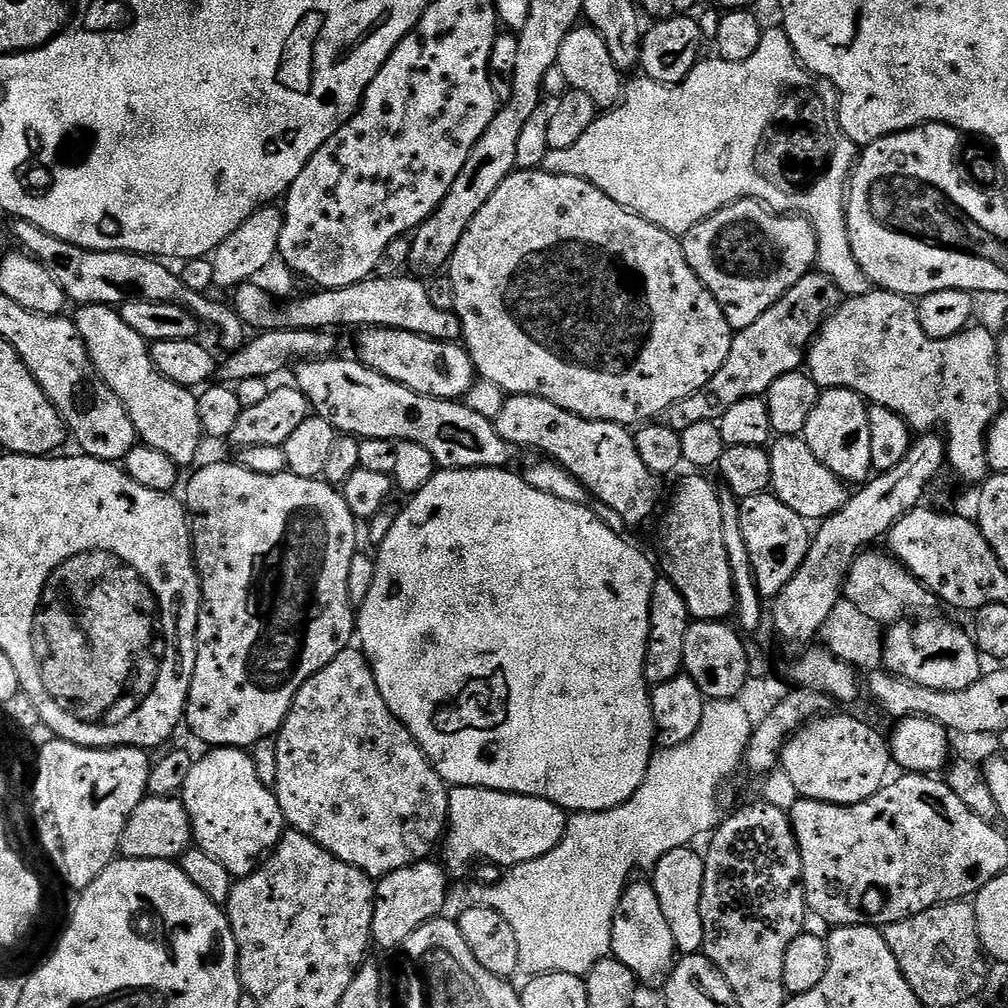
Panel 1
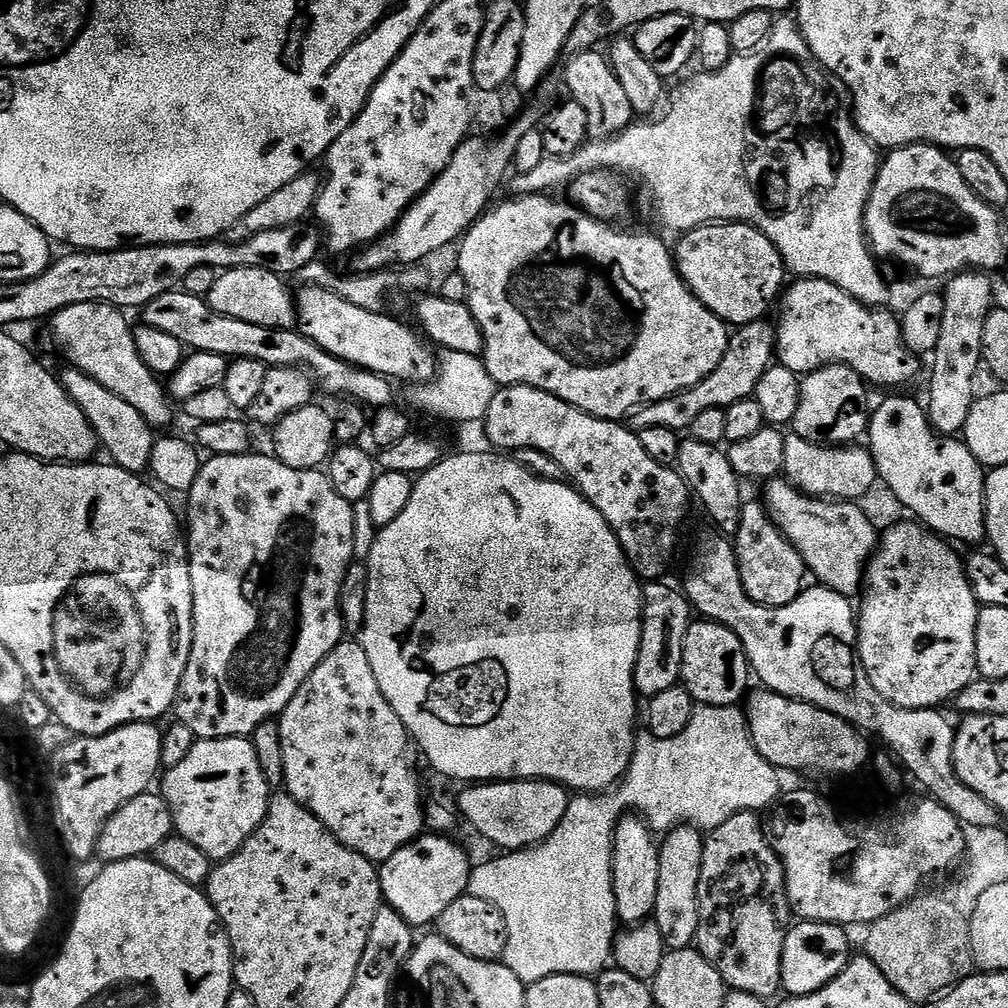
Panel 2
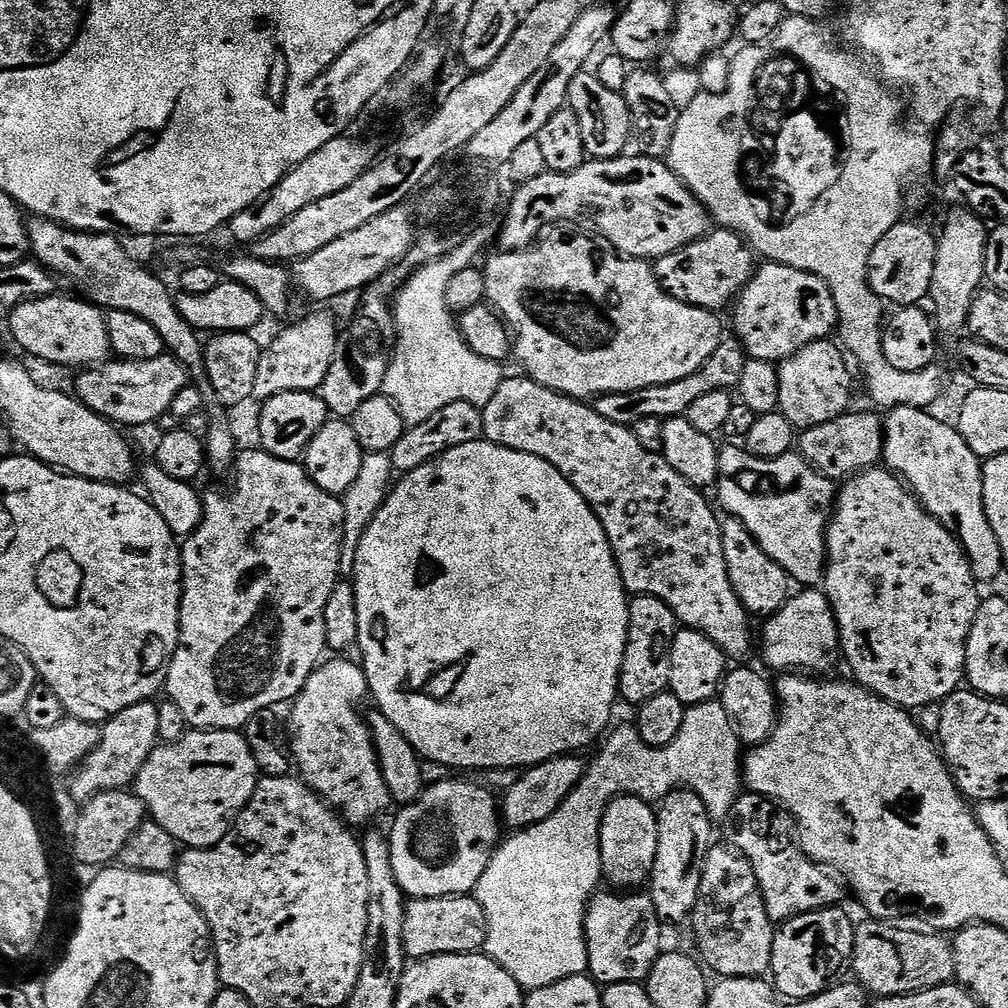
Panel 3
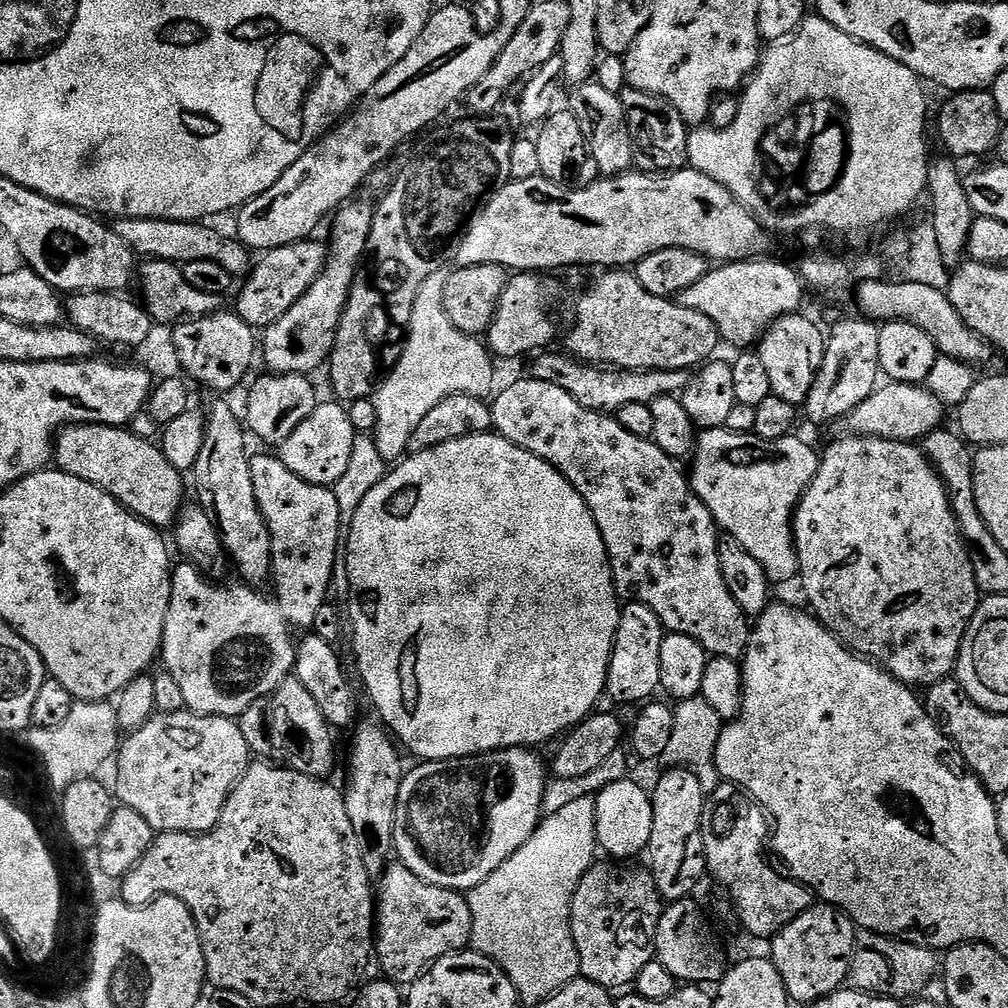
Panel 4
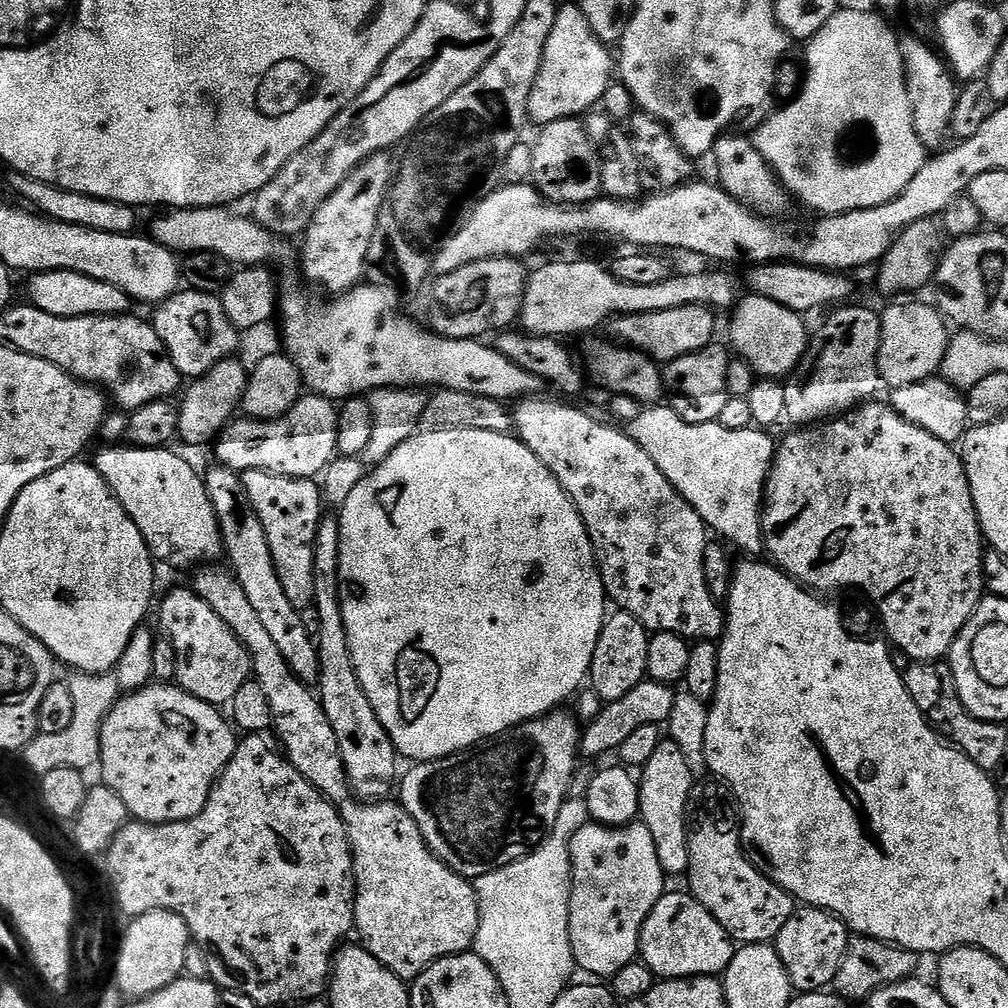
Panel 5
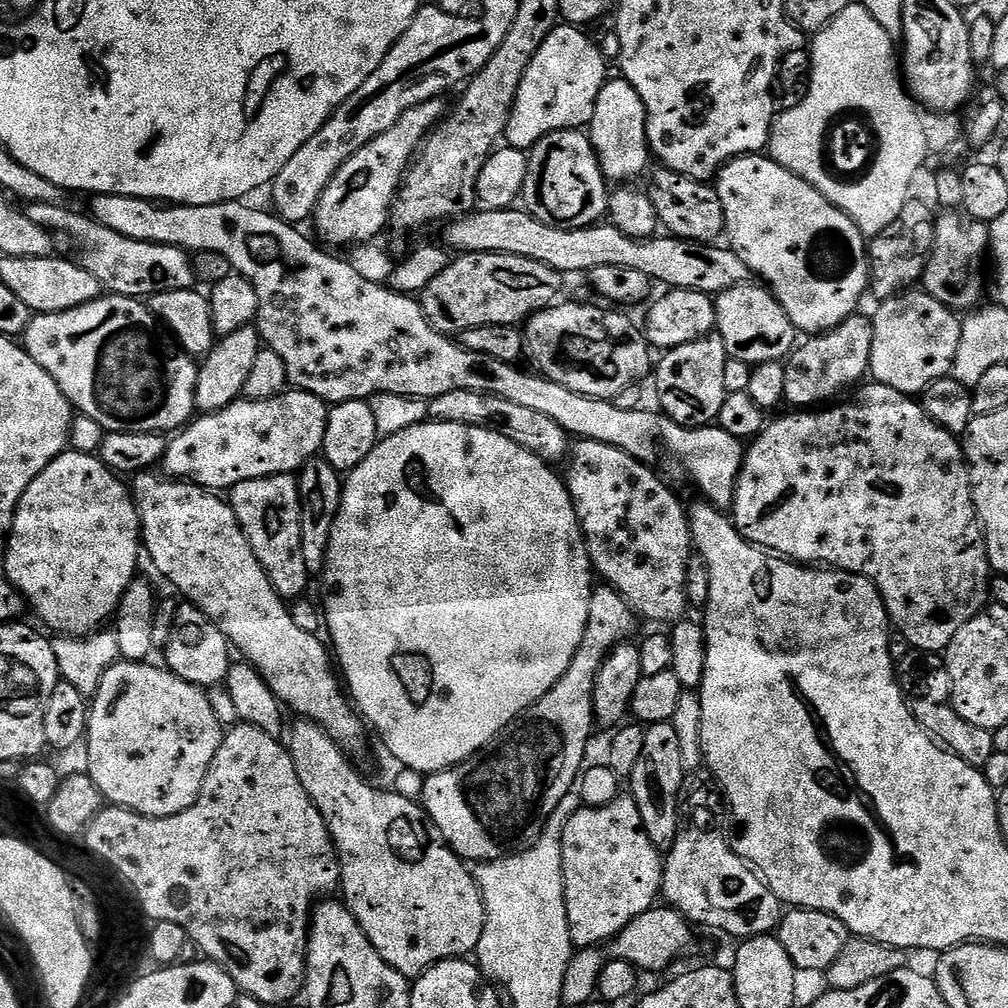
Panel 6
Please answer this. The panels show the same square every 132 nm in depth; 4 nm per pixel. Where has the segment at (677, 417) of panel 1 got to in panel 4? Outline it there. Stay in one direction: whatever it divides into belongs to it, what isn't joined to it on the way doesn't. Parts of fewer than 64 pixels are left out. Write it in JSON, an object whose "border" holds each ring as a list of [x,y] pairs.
{"border":[[[545,351],[533,359],[537,360],[532,364],[531,379],[550,382],[554,386],[560,387],[561,390],[566,390],[566,394],[570,394],[570,398],[574,398],[574,402],[578,402],[578,406],[586,406],[586,410],[605,414],[614,414],[618,410],[622,410],[622,406],[631,406],[634,402],[652,405],[663,396],[679,397],[693,378],[693,373],[687,368],[635,372],[629,368],[585,364],[563,351],[560,351],[561,353],[552,351]]]}

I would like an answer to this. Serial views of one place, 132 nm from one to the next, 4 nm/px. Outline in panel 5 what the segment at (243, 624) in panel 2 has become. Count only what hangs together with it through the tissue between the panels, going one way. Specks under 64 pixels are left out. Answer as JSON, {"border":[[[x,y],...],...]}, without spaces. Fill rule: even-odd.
{"border":[[[250,470],[243,473],[244,489],[260,515],[266,538],[278,570],[278,578],[290,586],[294,606],[305,609],[314,598],[314,550],[316,535],[322,519],[322,488],[315,479],[295,480],[289,476],[275,476],[272,472]],[[191,587],[176,588],[162,600],[158,612],[160,608],[163,635],[174,646],[174,654],[178,654],[175,683],[207,704],[227,705],[234,694],[242,690],[244,683],[253,679],[252,656],[244,649],[234,630],[230,630],[230,626],[226,626],[226,622],[222,622],[222,618],[218,618]]]}

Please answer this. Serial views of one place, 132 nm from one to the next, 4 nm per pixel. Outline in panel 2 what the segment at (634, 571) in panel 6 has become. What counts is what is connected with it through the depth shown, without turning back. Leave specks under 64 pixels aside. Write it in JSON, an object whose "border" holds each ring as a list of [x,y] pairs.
{"border":[[[510,384],[501,387],[490,402],[490,410],[486,410],[482,421],[484,432],[488,435],[488,440],[493,449],[508,450],[504,448],[533,448],[536,452],[541,452],[544,456],[549,456],[562,471],[565,472],[567,479],[578,489],[580,495],[585,496],[587,500],[595,506],[598,514],[602,514],[602,518],[606,518],[606,522],[610,526],[610,530],[618,538],[618,542],[622,546],[622,550],[628,559],[628,565],[635,570],[637,576],[644,582],[656,582],[661,579],[660,576],[668,568],[668,563],[672,560],[672,555],[676,552],[676,535],[680,532],[680,527],[684,524],[684,515],[688,512],[688,500],[690,501],[690,493],[688,485],[685,484],[684,479],[680,477],[679,472],[675,467],[659,464],[654,462],[654,458],[650,458],[650,454],[646,454],[646,450],[642,450],[642,442],[639,435],[633,432],[631,428],[625,426],[623,423],[615,420],[603,420],[597,416],[586,414],[582,410],[578,410],[574,406],[570,406],[566,402],[562,402],[562,398],[558,398],[554,394],[546,394],[546,390],[538,390],[534,386],[526,386],[525,384]]]}

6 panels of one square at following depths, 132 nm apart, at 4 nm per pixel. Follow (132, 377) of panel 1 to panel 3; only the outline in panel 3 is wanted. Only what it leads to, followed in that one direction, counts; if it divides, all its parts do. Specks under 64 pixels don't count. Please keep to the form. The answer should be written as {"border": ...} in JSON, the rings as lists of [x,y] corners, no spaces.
{"border":[[[60,295],[27,300],[13,310],[10,325],[17,346],[48,364],[61,364],[64,368],[84,370],[105,363],[112,352],[105,309],[96,307],[84,298],[71,300],[68,296]]]}

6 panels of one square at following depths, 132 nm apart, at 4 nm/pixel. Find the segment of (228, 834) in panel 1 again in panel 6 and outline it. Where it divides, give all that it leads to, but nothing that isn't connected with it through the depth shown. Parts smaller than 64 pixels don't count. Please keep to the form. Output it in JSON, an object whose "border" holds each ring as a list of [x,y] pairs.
{"border":[[[121,659],[106,674],[102,674],[102,682],[98,686],[95,696],[91,697],[88,709],[88,731],[86,733],[86,745],[88,744],[88,765],[86,771],[89,778],[98,786],[105,801],[117,808],[125,808],[131,812],[137,812],[140,816],[153,816],[154,818],[166,818],[174,814],[182,814],[198,798],[202,790],[202,782],[206,782],[206,774],[210,770],[210,762],[214,762],[214,754],[218,754],[218,746],[222,739],[222,727],[212,704],[208,701],[209,693],[203,688],[197,688],[195,684],[178,678],[167,667],[152,664],[153,662],[141,662],[138,660]]]}

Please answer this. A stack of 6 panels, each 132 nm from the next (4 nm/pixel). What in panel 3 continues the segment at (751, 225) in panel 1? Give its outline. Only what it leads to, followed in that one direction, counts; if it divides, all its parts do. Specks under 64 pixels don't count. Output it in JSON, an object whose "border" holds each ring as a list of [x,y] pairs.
{"border":[[[712,230],[701,240],[658,257],[654,261],[654,271],[662,290],[678,302],[686,302],[695,308],[721,310],[727,309],[752,281],[752,259],[754,253],[739,232]]]}

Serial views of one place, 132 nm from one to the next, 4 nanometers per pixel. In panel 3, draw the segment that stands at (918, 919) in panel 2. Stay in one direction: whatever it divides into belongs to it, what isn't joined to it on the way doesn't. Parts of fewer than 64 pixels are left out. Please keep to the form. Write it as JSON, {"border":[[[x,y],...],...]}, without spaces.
{"border":[[[871,918],[865,919],[865,924],[862,922],[856,924],[856,937],[854,938],[854,950],[852,951],[852,963],[850,965],[851,971],[856,971],[854,976],[855,983],[859,984],[864,989],[865,993],[871,994],[873,997],[879,998],[881,996],[901,996],[902,994],[910,994],[911,992],[921,992],[922,990],[930,990],[937,988],[943,984],[953,983],[956,971],[954,970],[954,950],[952,949],[951,939],[945,938],[940,934],[933,934],[928,930],[920,930],[924,932],[911,932],[908,928],[900,928],[904,926],[897,926],[892,922],[885,922],[883,920],[874,920]]]}

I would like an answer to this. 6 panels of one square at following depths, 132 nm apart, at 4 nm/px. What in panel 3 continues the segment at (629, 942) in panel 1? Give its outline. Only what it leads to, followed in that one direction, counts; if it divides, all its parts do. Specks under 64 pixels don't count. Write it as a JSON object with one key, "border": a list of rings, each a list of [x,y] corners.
{"border":[[[620,796],[611,800],[602,818],[600,827],[600,857],[602,866],[600,871],[603,879],[608,880],[613,889],[636,890],[639,884],[647,885],[652,878],[654,858],[658,854],[658,822],[656,821],[657,809],[649,801],[640,800],[637,796]]]}

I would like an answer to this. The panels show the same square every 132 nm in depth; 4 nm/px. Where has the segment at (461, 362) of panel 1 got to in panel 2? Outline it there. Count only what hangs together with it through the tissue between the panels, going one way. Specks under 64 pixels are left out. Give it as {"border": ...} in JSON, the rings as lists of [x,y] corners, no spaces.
{"border":[[[307,286],[299,290],[301,292],[297,291],[294,296],[296,328],[334,358],[353,364],[356,368],[365,368],[367,372],[387,376],[396,382],[405,380],[408,386],[435,380],[438,360],[433,349],[402,321],[384,316],[383,311],[362,310],[362,306],[354,306],[354,302],[346,302],[346,298],[338,298],[338,294],[328,290]]]}

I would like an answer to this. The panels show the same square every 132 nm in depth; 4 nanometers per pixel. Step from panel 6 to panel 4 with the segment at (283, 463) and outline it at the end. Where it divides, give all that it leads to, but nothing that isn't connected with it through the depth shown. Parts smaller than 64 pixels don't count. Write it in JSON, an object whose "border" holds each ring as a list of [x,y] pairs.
{"border":[[[317,403],[314,414],[286,438],[286,442],[278,445],[278,459],[284,463],[286,470],[298,474],[311,484],[333,486],[342,477],[349,465],[355,438],[358,435],[356,428],[348,417],[348,408],[343,403]]]}

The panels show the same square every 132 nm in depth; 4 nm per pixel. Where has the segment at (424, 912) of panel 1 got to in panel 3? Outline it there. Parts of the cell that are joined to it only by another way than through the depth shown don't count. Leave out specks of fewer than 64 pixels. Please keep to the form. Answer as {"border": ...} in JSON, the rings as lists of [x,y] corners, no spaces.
{"border":[[[440,780],[437,784],[429,783],[416,801],[401,807],[398,812],[390,831],[390,858],[394,878],[398,878],[398,886],[402,886],[405,897],[425,900],[471,893],[502,840],[498,796],[472,780]]]}

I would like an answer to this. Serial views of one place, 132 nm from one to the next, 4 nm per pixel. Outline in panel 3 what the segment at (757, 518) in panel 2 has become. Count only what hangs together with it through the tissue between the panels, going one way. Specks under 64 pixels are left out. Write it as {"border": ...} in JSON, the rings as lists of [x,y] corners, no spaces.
{"border":[[[725,515],[720,522],[722,530],[722,554],[726,554],[726,570],[730,574],[730,586],[734,586],[734,594],[742,602],[742,606],[753,617],[767,618],[781,612],[790,599],[790,581],[786,570],[758,546],[754,534],[746,530],[746,526],[738,518]]]}

